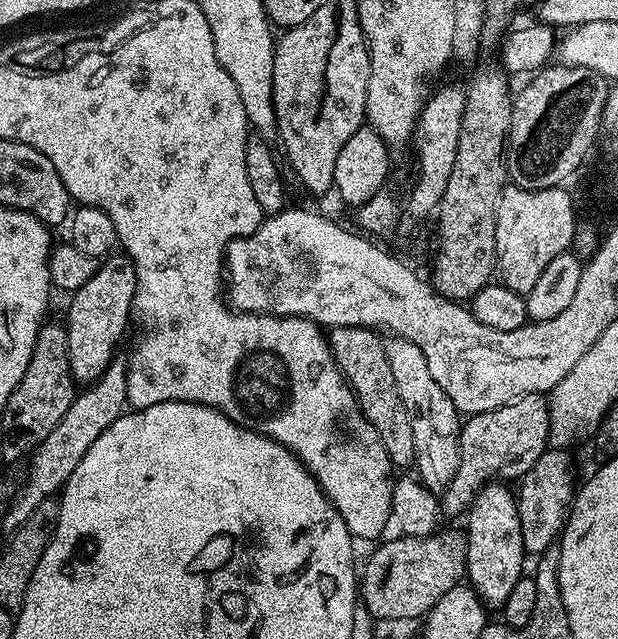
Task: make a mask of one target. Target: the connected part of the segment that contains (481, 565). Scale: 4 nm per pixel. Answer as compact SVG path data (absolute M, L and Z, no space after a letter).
M500 481L487 483L476 493L472 506L466 512L466 579L488 609L503 608L506 597L510 597L514 585L518 585L518 581L525 574L526 552L522 545L522 525L518 521L516 496L513 488L508 487L511 486Z

